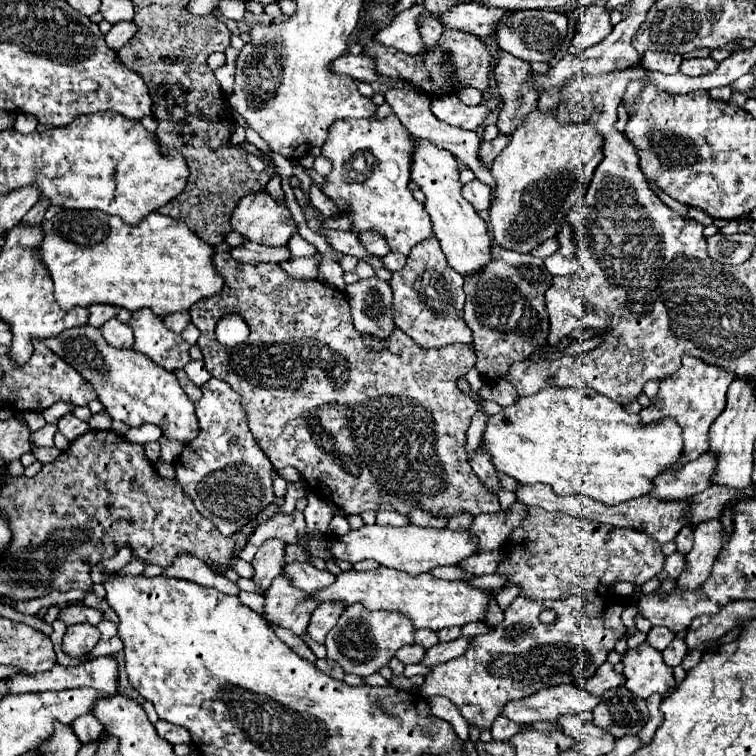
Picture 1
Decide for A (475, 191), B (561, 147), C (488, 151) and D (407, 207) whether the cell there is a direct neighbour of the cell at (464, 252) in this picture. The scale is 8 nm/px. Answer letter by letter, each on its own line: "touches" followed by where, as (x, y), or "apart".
A: touches (468, 200)
B: touches (490, 234)
C: apart
D: touches (429, 218)

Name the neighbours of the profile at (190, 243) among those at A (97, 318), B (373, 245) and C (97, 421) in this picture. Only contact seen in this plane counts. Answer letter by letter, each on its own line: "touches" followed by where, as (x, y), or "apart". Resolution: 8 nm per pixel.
A: touches (111, 304)
B: apart
C: apart

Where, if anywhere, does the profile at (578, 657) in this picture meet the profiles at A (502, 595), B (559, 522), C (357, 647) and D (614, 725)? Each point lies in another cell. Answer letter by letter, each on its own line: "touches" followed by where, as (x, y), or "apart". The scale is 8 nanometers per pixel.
A: touches (511, 602)
B: touches (556, 598)
C: apart
D: apart

